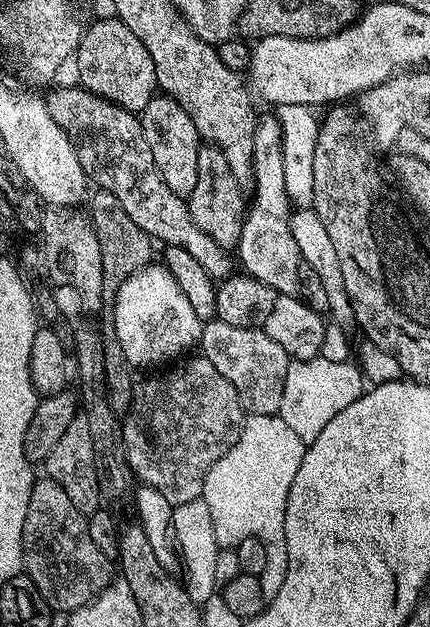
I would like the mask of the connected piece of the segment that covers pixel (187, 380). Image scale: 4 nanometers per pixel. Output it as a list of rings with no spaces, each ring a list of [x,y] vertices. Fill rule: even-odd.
[[[201,355],[187,356],[177,362],[174,368],[162,375],[146,379],[133,386],[128,410],[120,427],[122,448],[126,451],[126,464],[135,476],[142,478],[147,487],[164,493],[172,505],[200,499],[204,489],[206,474],[211,465],[220,461],[242,432],[244,412],[236,390],[212,366],[206,357]]]

